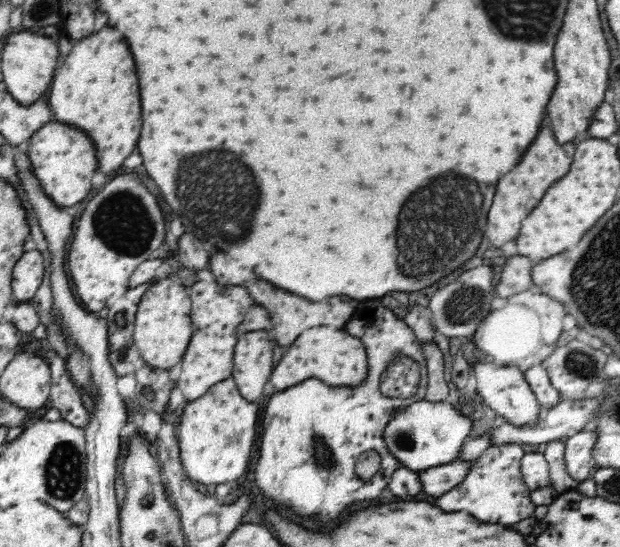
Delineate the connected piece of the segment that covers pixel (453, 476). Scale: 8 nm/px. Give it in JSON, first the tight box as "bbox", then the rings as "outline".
{"bbox":[417,460,471,497],"outline":[[[457,460],[451,464],[417,471],[423,485],[422,497],[427,495],[439,497],[453,490],[465,480],[469,470],[471,470],[471,461]]]}

